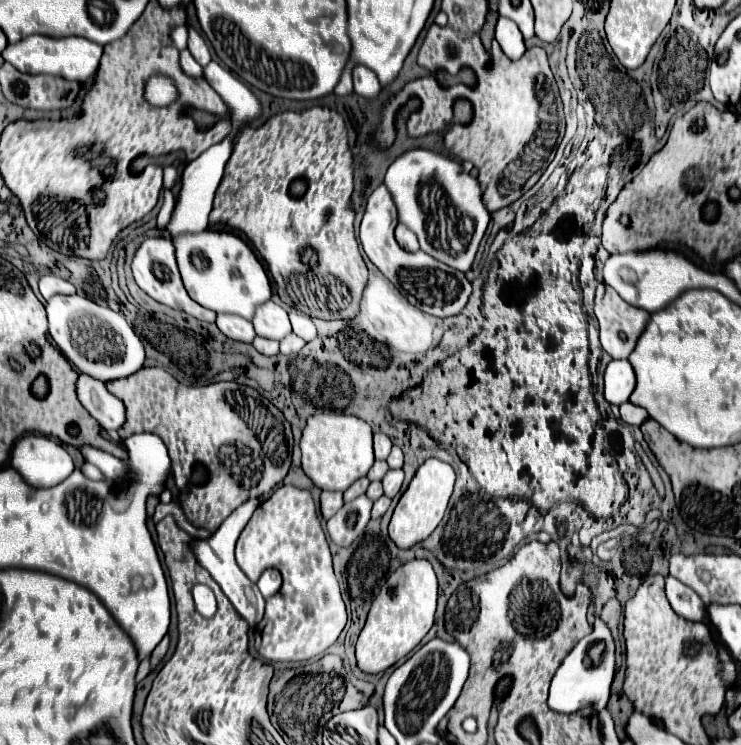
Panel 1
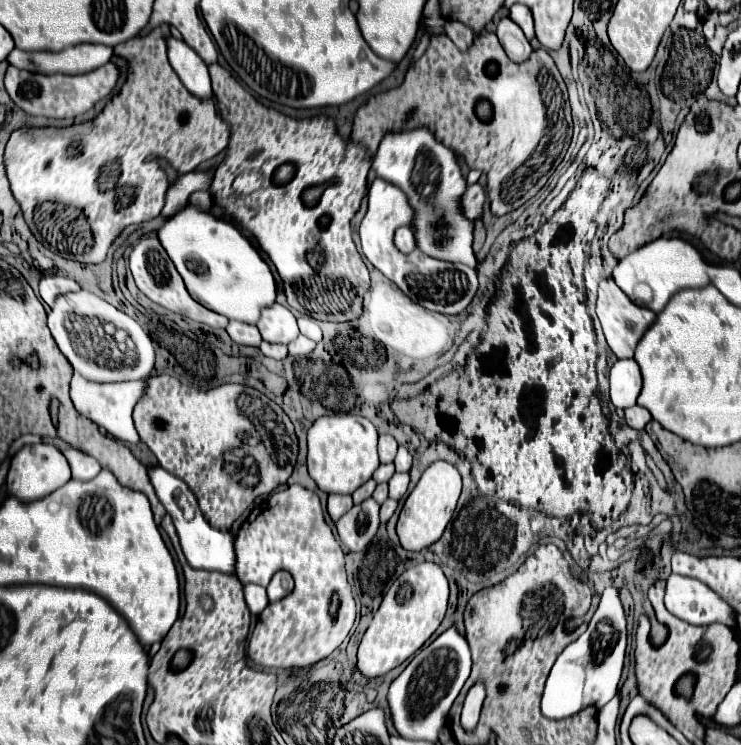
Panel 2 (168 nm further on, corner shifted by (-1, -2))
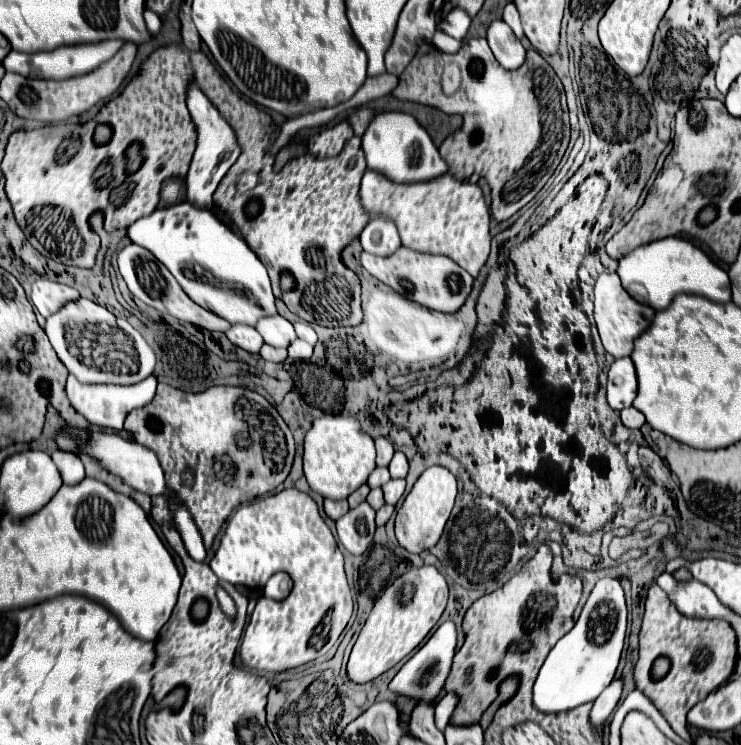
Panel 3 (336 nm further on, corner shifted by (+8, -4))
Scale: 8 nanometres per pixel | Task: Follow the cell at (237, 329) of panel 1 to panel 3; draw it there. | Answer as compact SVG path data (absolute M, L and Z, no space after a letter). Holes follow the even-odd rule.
M234 324L228 332L226 332L226 336L228 336L228 340L234 344L234 346L238 346L238 348L242 348L242 350L246 350L246 352L252 352L252 354L258 354L260 352L260 348L262 348L262 344L264 344L264 340L262 340L262 336L256 332L254 326L246 326L246 324Z

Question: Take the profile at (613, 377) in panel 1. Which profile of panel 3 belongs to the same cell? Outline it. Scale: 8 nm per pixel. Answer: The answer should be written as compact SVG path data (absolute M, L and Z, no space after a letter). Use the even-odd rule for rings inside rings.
M618 358L608 372L608 404L614 410L630 408L638 390L636 370L630 358Z

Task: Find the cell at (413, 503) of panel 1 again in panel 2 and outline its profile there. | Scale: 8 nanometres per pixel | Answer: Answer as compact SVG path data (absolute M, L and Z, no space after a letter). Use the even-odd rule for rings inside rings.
M433 462L423 476L419 478L417 486L413 488L413 492L407 496L403 510L399 514L399 522L397 522L397 536L399 542L405 550L413 550L419 552L427 546L431 546L433 542L437 542L445 530L445 526L449 524L457 498L461 494L461 474L457 472L457 468L449 462Z

